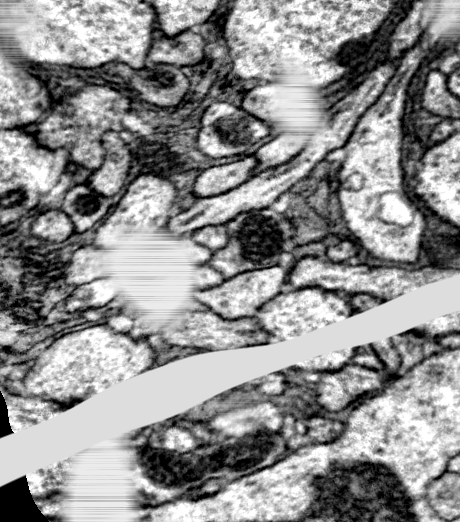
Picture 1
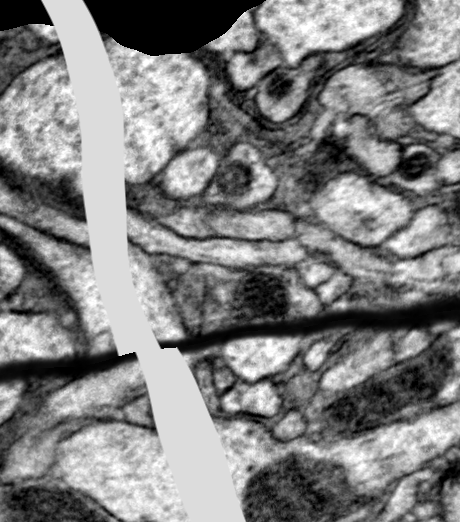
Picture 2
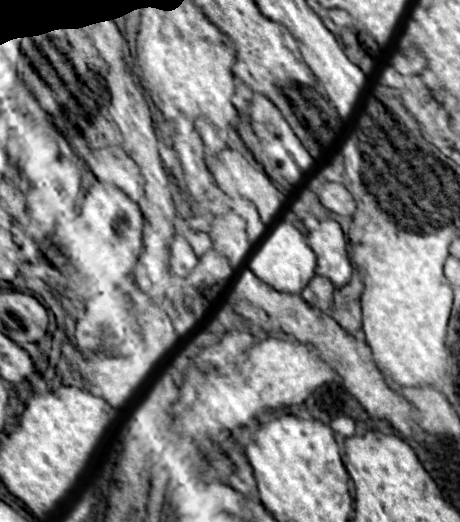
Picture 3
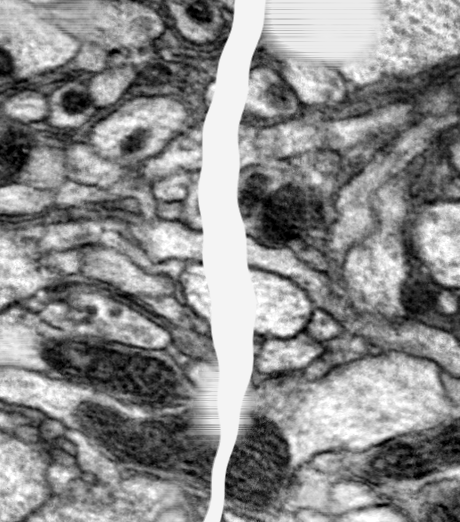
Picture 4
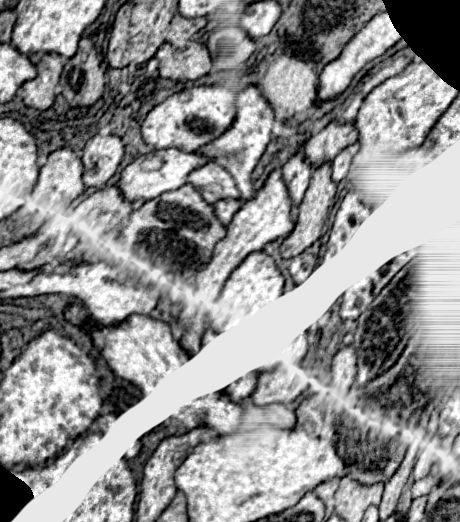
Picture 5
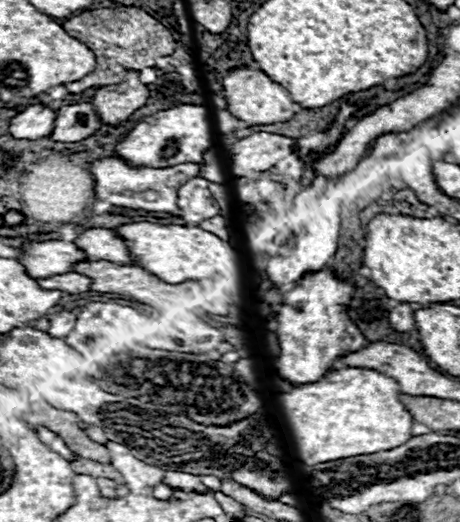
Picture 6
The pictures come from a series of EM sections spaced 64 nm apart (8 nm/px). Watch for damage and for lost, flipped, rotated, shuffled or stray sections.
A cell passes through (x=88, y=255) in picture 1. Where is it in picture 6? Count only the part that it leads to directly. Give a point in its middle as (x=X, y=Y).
(x=150, y=189)

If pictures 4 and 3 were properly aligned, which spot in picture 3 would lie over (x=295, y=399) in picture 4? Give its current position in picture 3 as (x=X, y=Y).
(x=380, y=254)

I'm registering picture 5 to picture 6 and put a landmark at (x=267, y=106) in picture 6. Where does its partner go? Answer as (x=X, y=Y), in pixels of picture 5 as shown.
(x=57, y=190)

